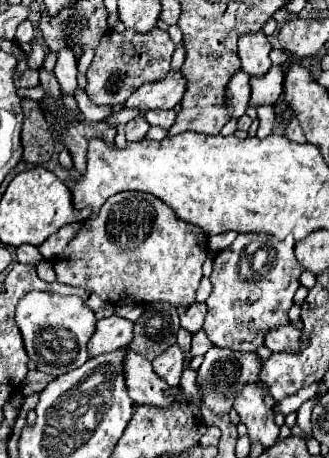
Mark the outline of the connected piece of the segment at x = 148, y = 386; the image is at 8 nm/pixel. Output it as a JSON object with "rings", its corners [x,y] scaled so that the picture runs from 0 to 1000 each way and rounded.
{"rings":[[[386,758],[386,775],[374,788],[374,814],[380,814],[380,836],[386,836],[386,854],[392,867],[416,880],[416,884],[477,884],[477,889],[514,889],[532,867],[544,867],[544,845],[538,854],[526,845],[508,845],[508,836],[495,836],[495,828],[483,828],[459,801],[459,788],[422,771],[410,771],[398,758]]]}

